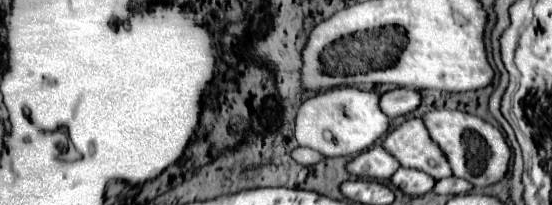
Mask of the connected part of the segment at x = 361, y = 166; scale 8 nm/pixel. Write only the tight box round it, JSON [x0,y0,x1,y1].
[345,144,399,180]

